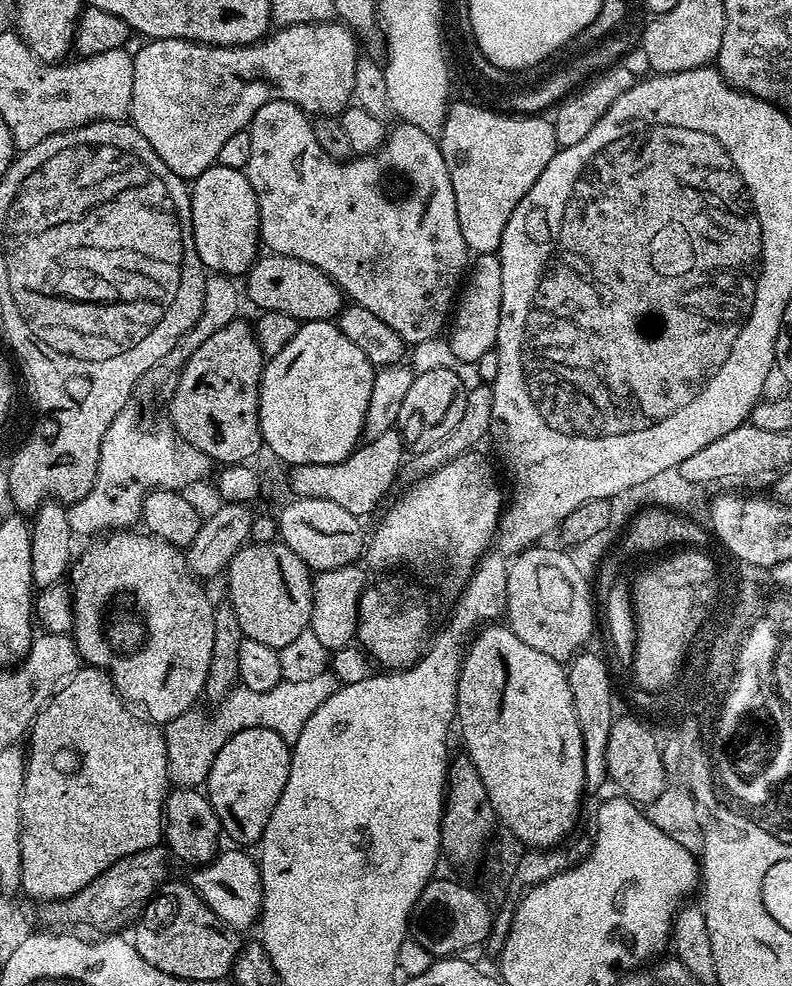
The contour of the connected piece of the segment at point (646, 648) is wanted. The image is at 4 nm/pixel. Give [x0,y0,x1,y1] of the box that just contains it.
[631,550,716,688]

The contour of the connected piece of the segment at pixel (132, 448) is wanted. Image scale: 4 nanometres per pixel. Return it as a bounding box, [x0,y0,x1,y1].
[70,294,240,538]

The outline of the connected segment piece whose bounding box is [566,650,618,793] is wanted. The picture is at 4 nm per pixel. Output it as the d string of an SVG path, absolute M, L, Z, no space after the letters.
M585 650L580 655L573 656L566 668L578 726L582 730L584 787L589 793L596 792L603 784L609 783L607 746L610 742L610 726L618 715L618 709L612 705L612 676L608 673L608 664L598 653L592 651Z

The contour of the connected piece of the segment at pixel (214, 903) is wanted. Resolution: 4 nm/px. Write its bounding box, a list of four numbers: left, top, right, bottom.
[190,847,264,930]

